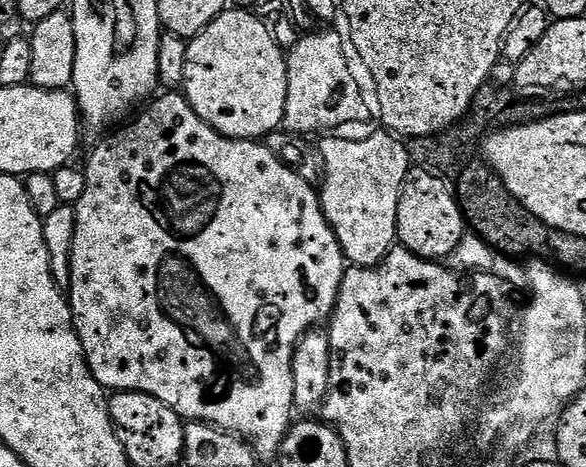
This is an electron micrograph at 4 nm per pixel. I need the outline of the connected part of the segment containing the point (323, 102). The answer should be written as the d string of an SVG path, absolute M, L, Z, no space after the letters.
M335 27L319 28L323 29L308 37L300 36L298 43L286 54L287 94L282 128L296 135L339 131L342 125L359 117L359 85L347 62L344 34L342 37Z

